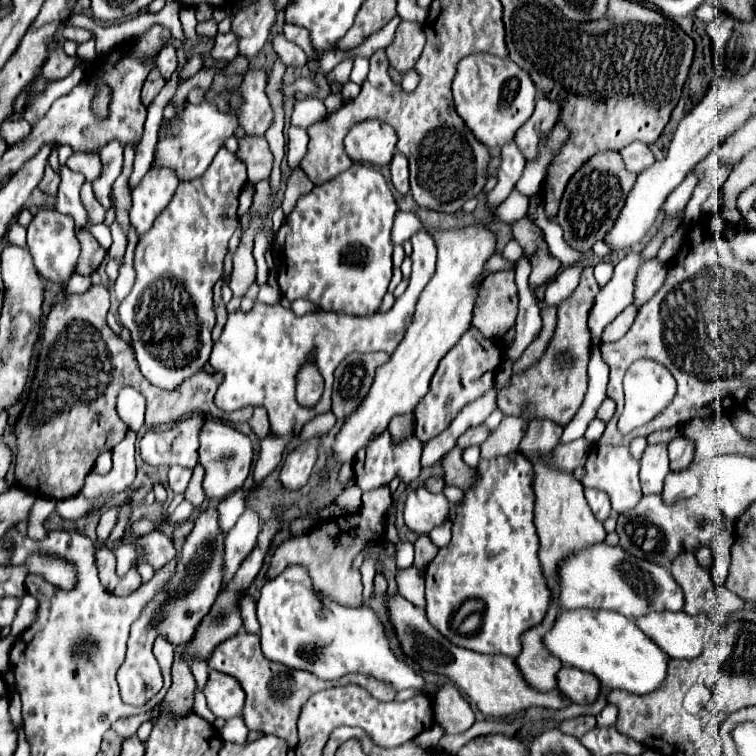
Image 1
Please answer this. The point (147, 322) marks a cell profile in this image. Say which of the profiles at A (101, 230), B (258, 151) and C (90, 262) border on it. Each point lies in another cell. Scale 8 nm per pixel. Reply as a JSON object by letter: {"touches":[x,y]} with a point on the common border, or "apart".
{"A":"apart","B":{"touches":[245,163]},"C":"apart"}

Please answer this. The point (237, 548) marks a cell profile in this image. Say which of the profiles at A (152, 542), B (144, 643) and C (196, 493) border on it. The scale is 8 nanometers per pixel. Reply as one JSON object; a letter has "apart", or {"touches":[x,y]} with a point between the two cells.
{"A":"apart","B":{"touches":[223,559]},"C":"apart"}

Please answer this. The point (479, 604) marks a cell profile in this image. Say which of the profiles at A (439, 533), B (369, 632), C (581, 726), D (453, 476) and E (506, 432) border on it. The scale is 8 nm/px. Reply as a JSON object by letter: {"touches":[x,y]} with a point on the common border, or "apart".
{"A":{"touches":[451,536]},"B":"apart","C":"apart","D":{"touches":[476,481]},"E":{"touches":[499,456]}}

